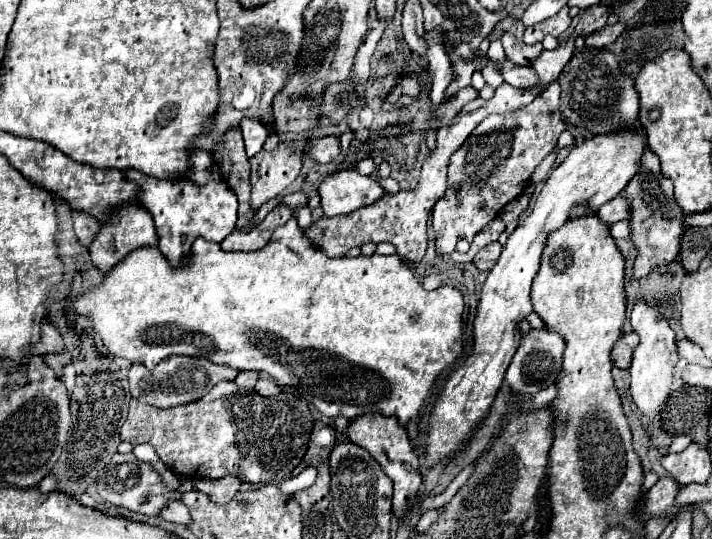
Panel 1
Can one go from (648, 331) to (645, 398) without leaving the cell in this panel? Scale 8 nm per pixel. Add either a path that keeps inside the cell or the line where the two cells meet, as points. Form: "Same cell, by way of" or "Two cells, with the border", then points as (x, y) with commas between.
Same cell, by way of (653, 364)

